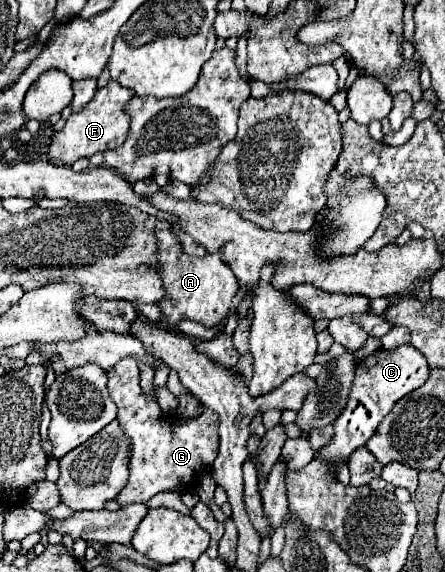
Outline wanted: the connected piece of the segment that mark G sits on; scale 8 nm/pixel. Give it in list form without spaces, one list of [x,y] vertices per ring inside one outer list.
[[[132,356],[120,360],[106,374],[110,396],[118,406],[118,420],[124,426],[126,436],[132,440],[130,478],[116,496],[118,504],[126,506],[132,502],[148,502],[158,492],[180,490],[212,468],[212,462],[218,456],[218,414],[204,410],[202,416],[186,424],[178,424],[176,418],[162,414],[158,402],[144,396],[140,390],[138,362]]]

